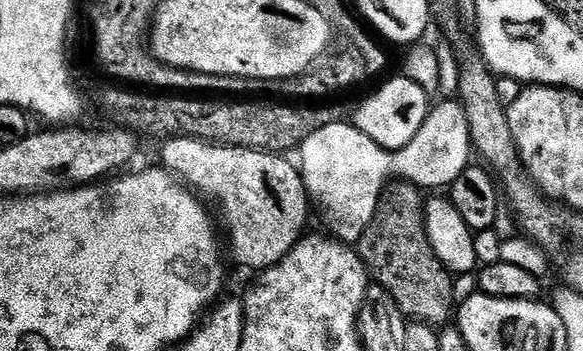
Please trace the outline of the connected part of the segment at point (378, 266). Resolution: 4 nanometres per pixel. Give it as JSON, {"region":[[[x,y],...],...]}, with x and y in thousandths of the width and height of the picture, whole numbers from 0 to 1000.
{"region":[[[676,516],[660,536],[616,695],[619,741],[638,803],[674,849],[703,912],[731,926],[763,926],[780,886],[779,786],[746,732],[729,650],[729,567],[708,524]]]}

